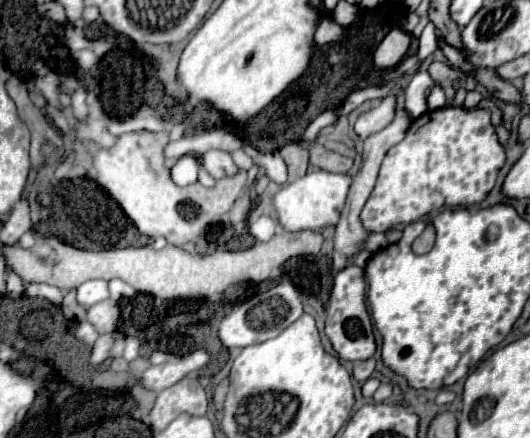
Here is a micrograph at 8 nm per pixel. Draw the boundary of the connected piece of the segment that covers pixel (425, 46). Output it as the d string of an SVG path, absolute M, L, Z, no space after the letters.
M429 22L425 26L418 40L419 48L416 55L419 60L425 60L425 58L431 55L438 48L436 28L432 22Z

